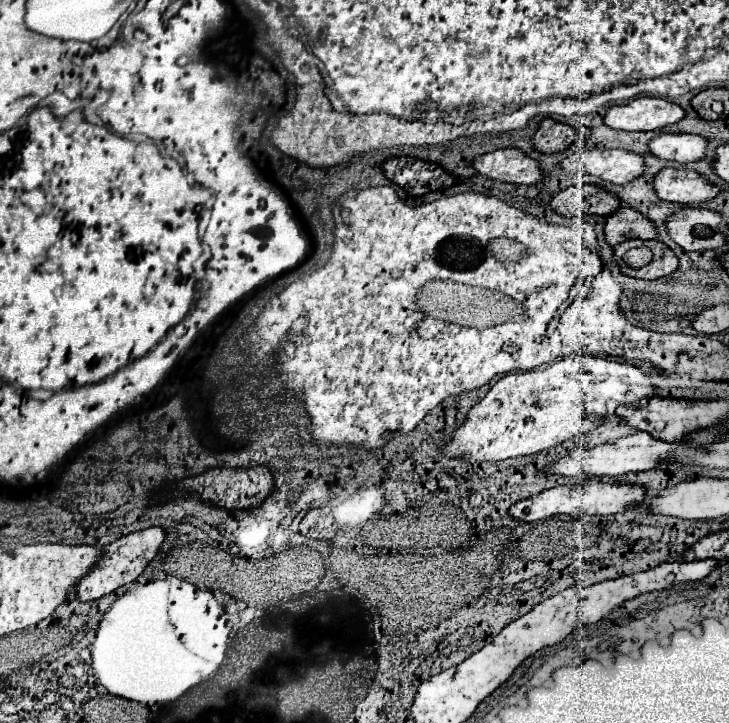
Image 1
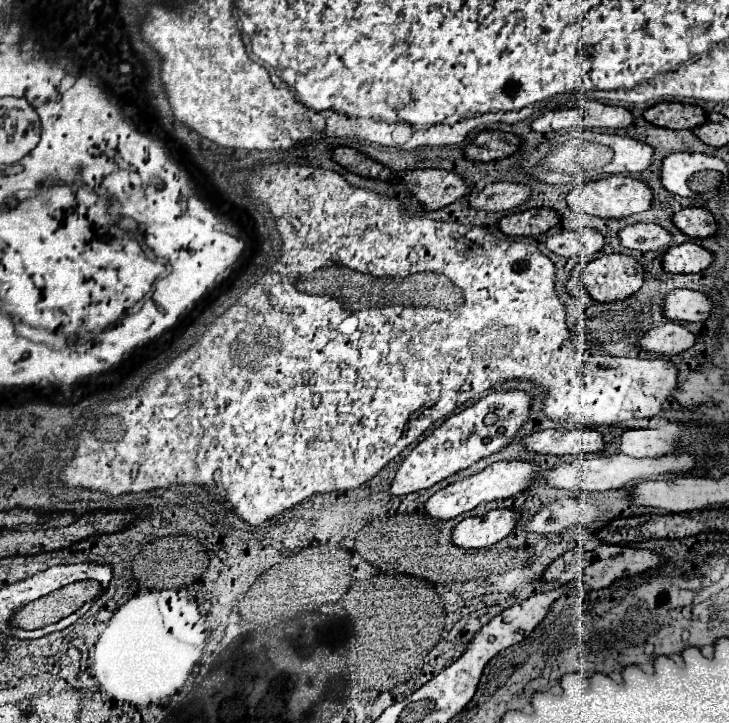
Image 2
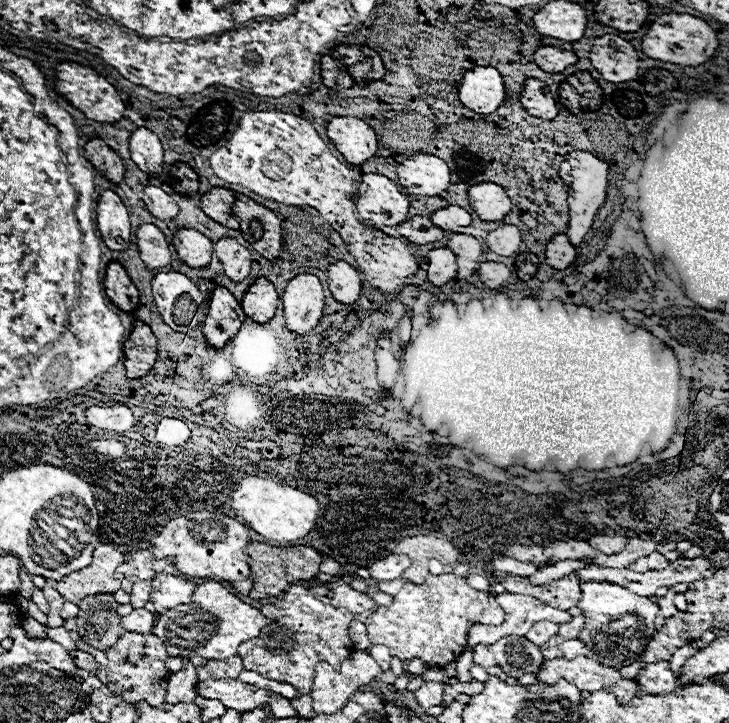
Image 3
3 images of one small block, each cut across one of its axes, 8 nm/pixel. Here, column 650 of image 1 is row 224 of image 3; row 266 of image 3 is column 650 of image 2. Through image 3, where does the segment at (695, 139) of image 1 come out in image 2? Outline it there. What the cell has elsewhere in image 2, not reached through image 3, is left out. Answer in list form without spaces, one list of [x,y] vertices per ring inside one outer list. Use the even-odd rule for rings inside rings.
[[[592,132],[592,140],[600,140],[600,144],[608,144],[614,150],[612,164],[608,164],[608,168],[600,168],[598,174],[642,172],[652,164],[652,148],[644,142],[604,132]]]

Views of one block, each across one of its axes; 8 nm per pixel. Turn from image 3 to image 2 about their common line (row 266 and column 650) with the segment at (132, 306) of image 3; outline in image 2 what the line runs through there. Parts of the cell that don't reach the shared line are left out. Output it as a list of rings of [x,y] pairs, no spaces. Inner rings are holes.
[[[660,102],[644,112],[644,120],[670,130],[688,130],[694,124],[704,124],[706,112],[698,106],[676,104],[676,102]]]

